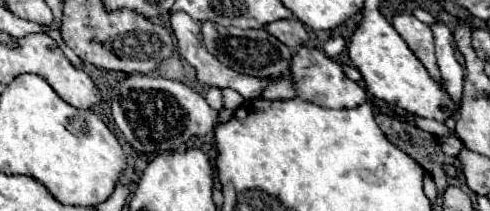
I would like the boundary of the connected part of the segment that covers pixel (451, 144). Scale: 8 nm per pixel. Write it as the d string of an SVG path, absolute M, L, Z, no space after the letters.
M454 136L441 137L442 151L448 156L457 156L462 149L462 142Z

